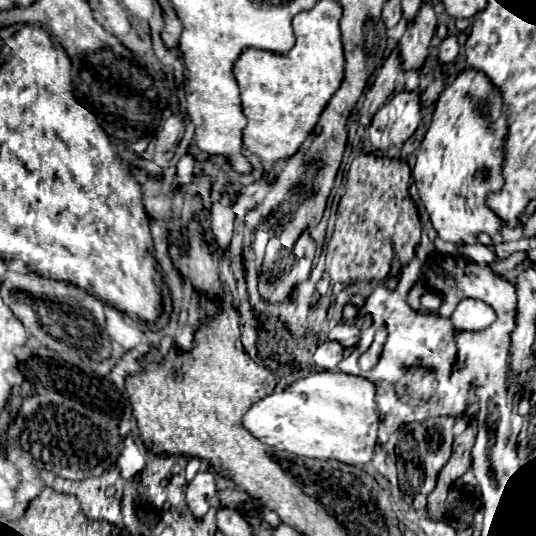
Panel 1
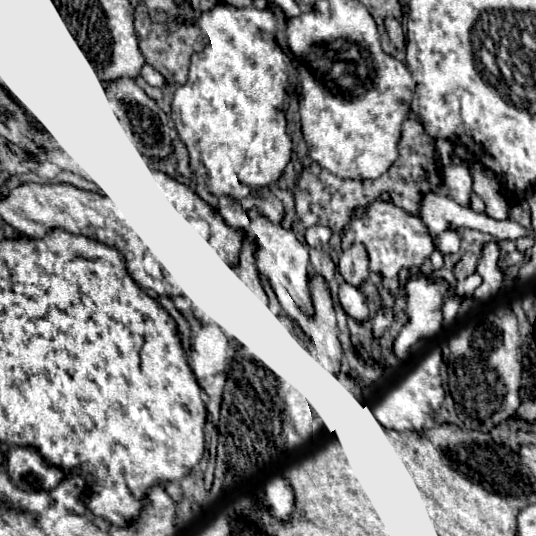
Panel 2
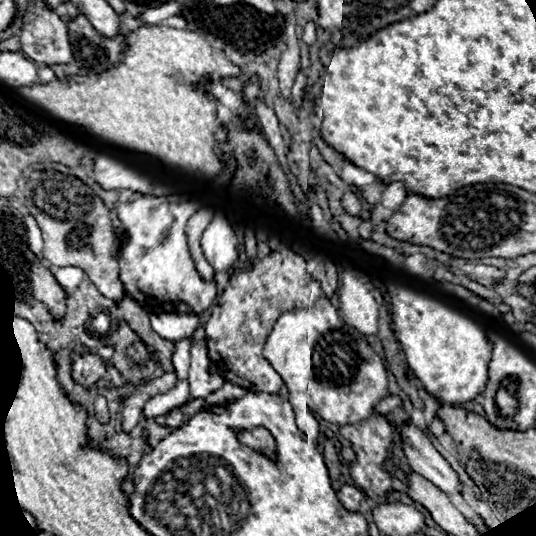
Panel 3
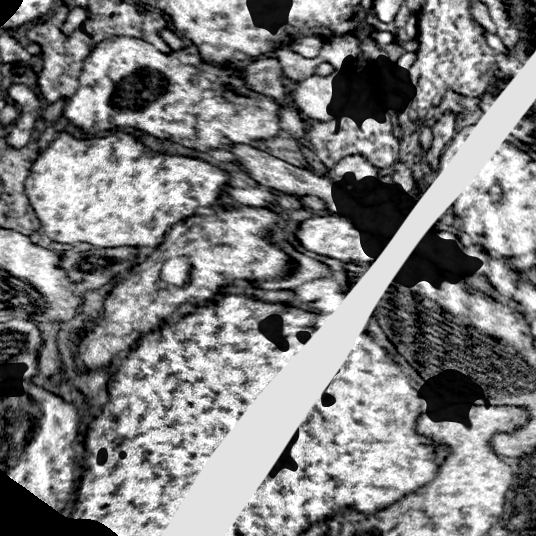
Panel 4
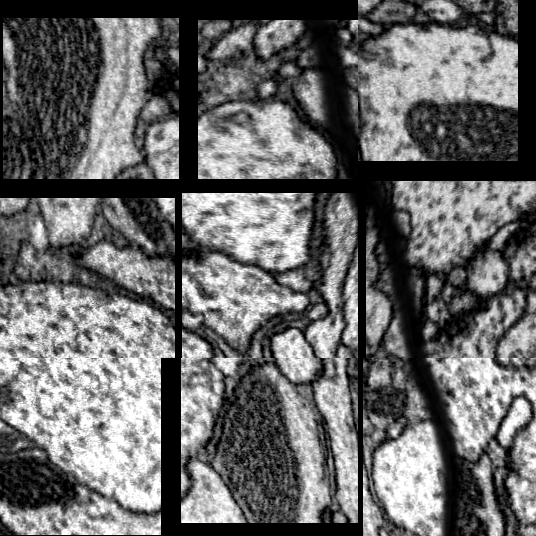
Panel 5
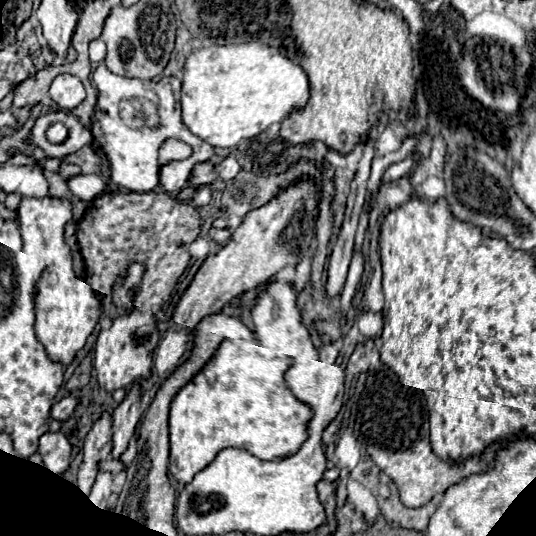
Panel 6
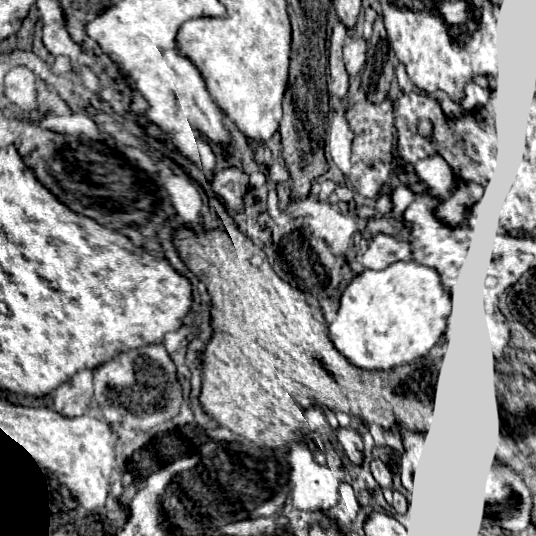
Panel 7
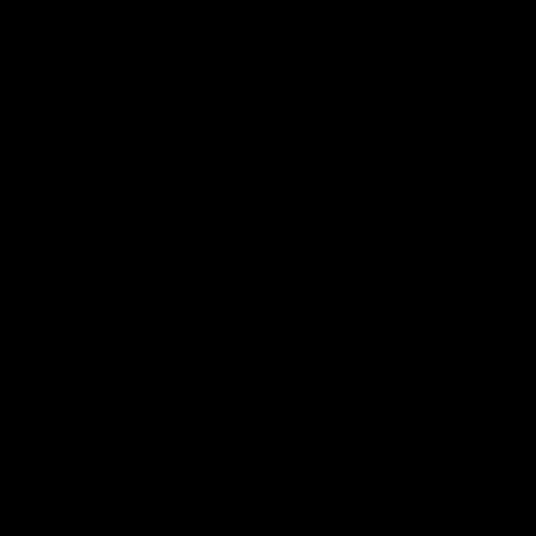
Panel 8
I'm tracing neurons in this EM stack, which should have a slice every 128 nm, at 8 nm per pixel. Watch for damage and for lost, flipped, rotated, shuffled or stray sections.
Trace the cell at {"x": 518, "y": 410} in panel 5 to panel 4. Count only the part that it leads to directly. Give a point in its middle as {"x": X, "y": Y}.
{"x": 481, "y": 12}

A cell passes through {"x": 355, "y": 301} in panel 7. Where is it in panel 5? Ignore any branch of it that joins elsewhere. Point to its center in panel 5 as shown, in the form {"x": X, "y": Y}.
{"x": 421, "y": 486}

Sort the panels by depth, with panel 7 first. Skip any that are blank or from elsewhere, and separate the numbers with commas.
7, 1, 6, 3, 2, 4, 5

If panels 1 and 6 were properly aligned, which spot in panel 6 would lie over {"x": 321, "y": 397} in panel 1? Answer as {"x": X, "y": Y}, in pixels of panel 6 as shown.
{"x": 237, "y": 125}

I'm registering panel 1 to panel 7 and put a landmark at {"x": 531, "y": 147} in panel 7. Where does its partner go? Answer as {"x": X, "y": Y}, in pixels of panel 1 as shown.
{"x": 474, "y": 280}

